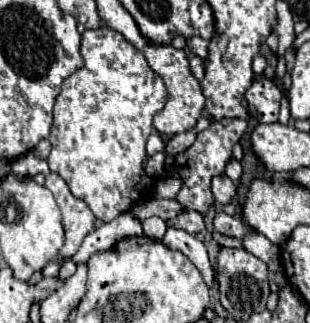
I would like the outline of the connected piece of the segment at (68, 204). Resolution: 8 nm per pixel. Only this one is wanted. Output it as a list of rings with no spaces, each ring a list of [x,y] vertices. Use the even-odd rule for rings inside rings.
[[[50,173],[46,177],[46,187],[52,191],[52,195],[62,211],[62,223],[64,223],[64,231],[66,231],[66,243],[60,249],[58,257],[70,259],[78,251],[82,239],[94,229],[96,219],[94,219],[90,207],[82,199],[78,199],[70,193],[66,181],[60,175]]]

